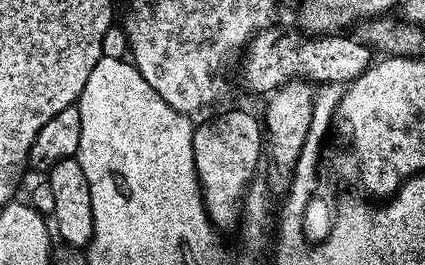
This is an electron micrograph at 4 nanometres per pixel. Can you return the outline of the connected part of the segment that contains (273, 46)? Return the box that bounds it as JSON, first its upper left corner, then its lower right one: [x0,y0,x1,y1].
[239,28,373,95]

